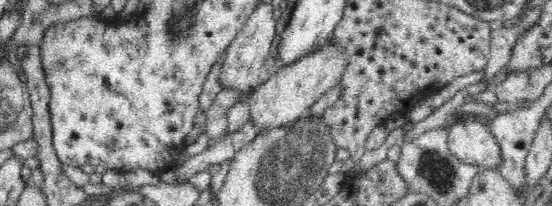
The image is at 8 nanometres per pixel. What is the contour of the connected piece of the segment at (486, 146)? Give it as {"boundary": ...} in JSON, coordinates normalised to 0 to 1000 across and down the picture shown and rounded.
{"boundary":[[[846,558],[810,641],[812,714],[832,782],[873,820],[899,820],[908,782],[908,718],[884,626],[879,573]]]}

